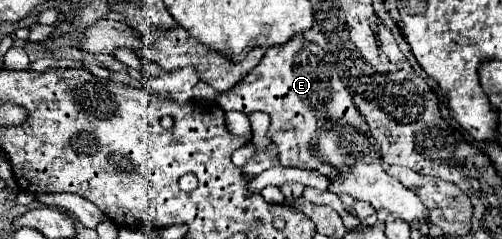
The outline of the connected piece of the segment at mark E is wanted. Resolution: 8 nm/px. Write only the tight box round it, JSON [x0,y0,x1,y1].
[216,35,362,179]

